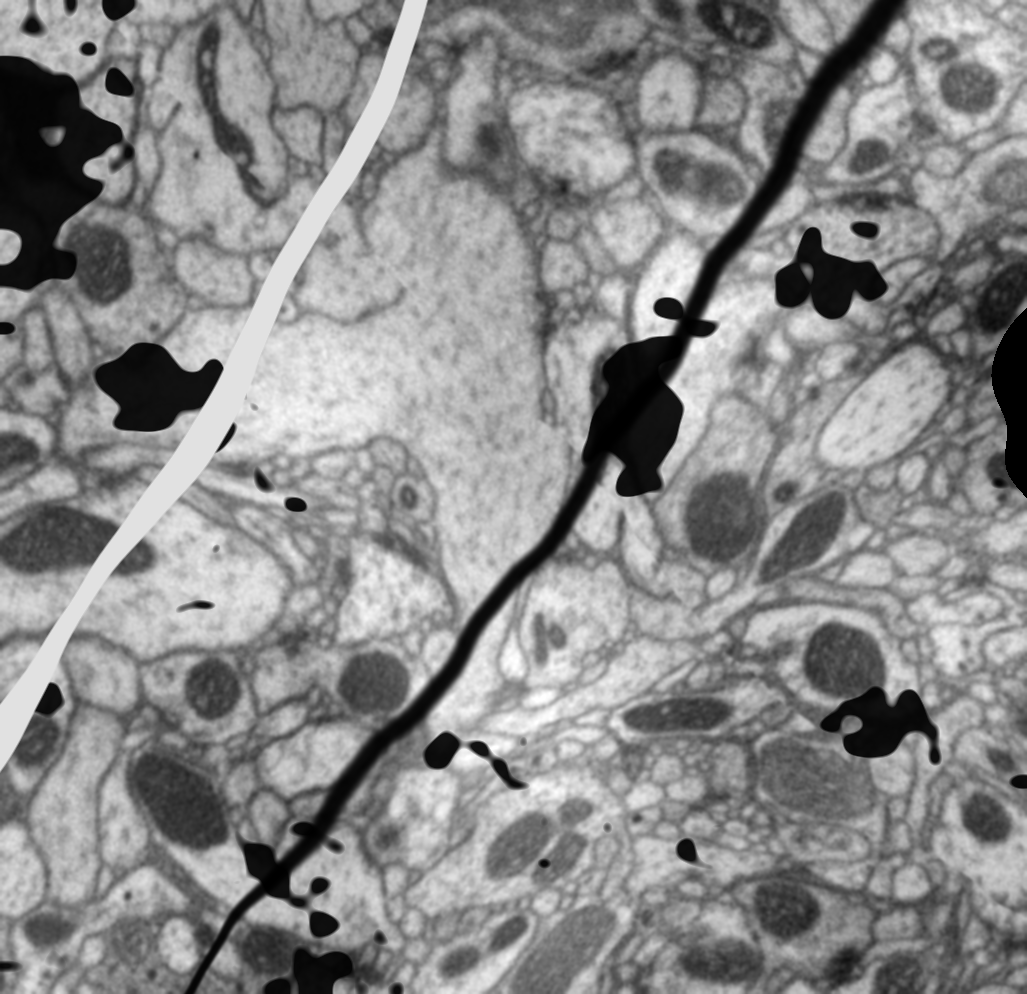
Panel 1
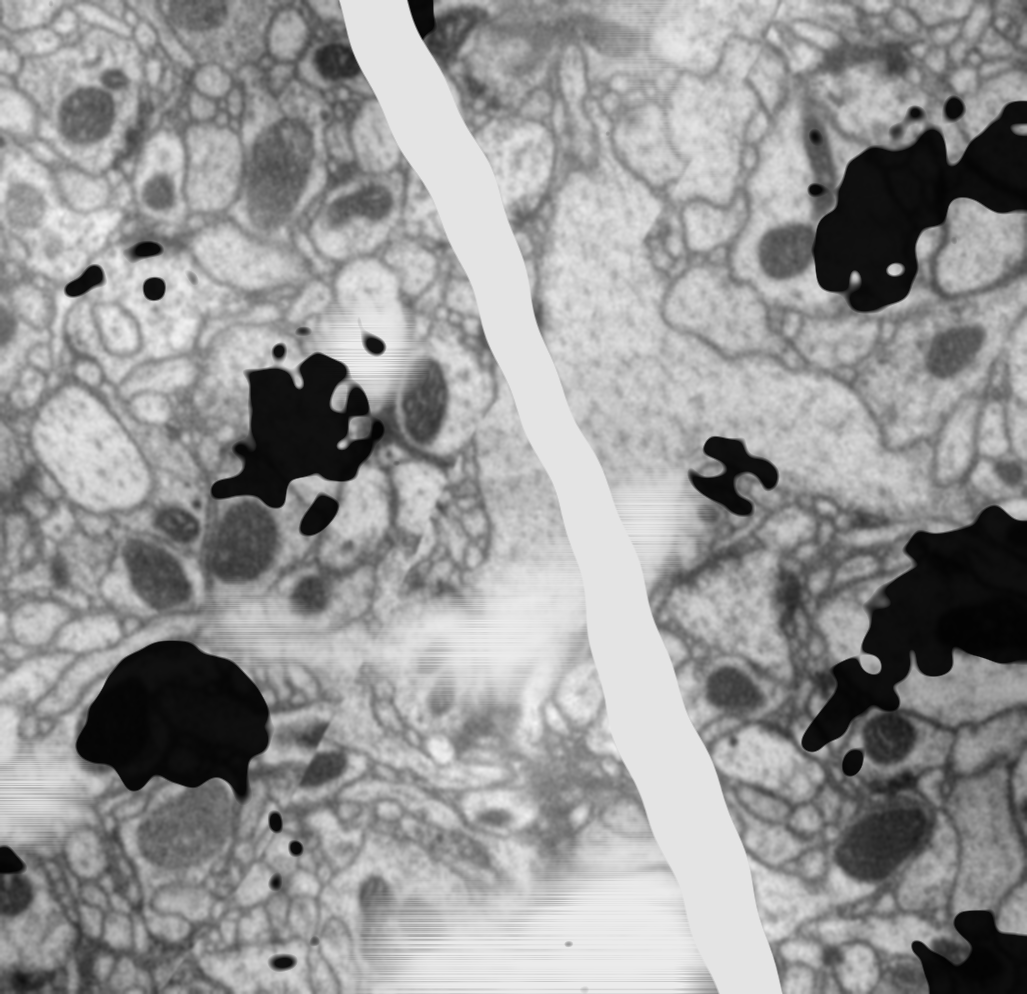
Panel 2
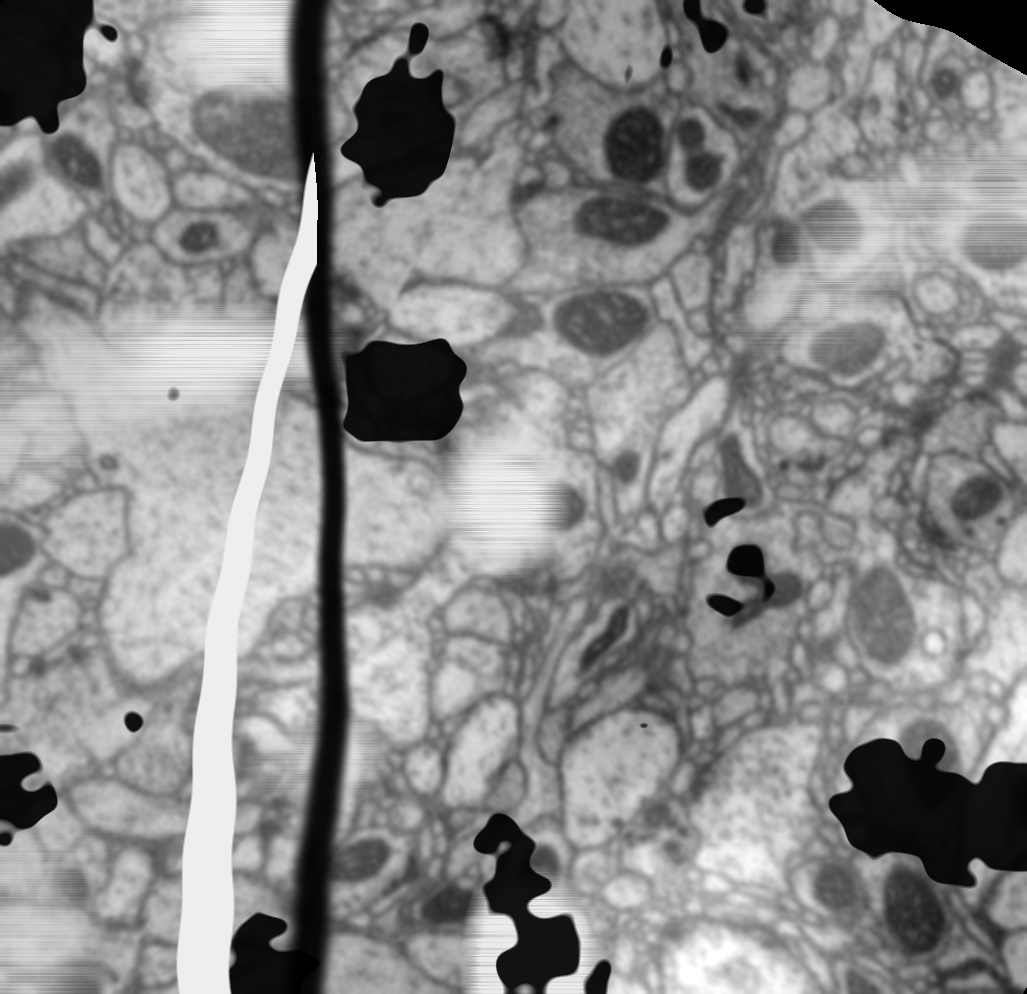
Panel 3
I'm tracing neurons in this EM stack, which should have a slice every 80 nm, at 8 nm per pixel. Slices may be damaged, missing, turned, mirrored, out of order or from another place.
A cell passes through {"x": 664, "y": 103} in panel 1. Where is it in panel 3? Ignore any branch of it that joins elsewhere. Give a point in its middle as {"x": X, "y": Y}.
{"x": 140, "y": 185}

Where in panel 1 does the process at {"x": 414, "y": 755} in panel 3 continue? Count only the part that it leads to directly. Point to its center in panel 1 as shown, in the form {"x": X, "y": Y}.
{"x": 289, "y": 718}

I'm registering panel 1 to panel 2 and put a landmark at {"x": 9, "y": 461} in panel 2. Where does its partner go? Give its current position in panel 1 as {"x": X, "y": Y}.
{"x": 976, "y": 409}

